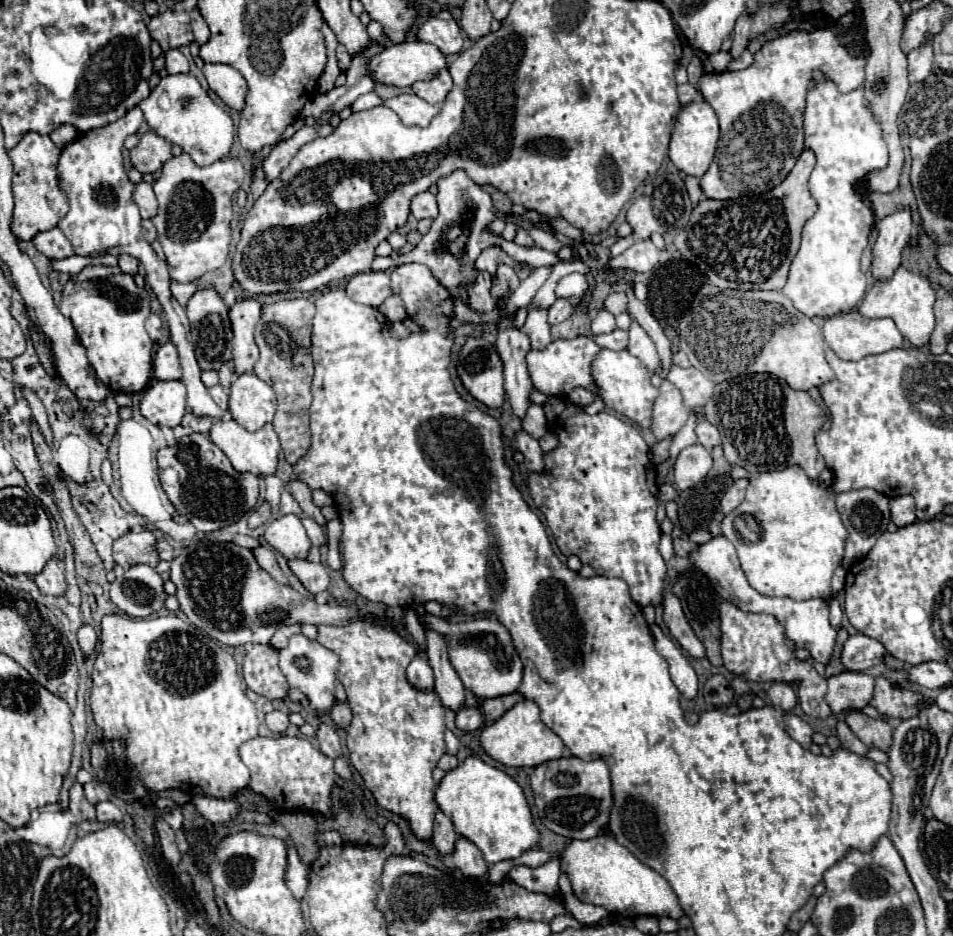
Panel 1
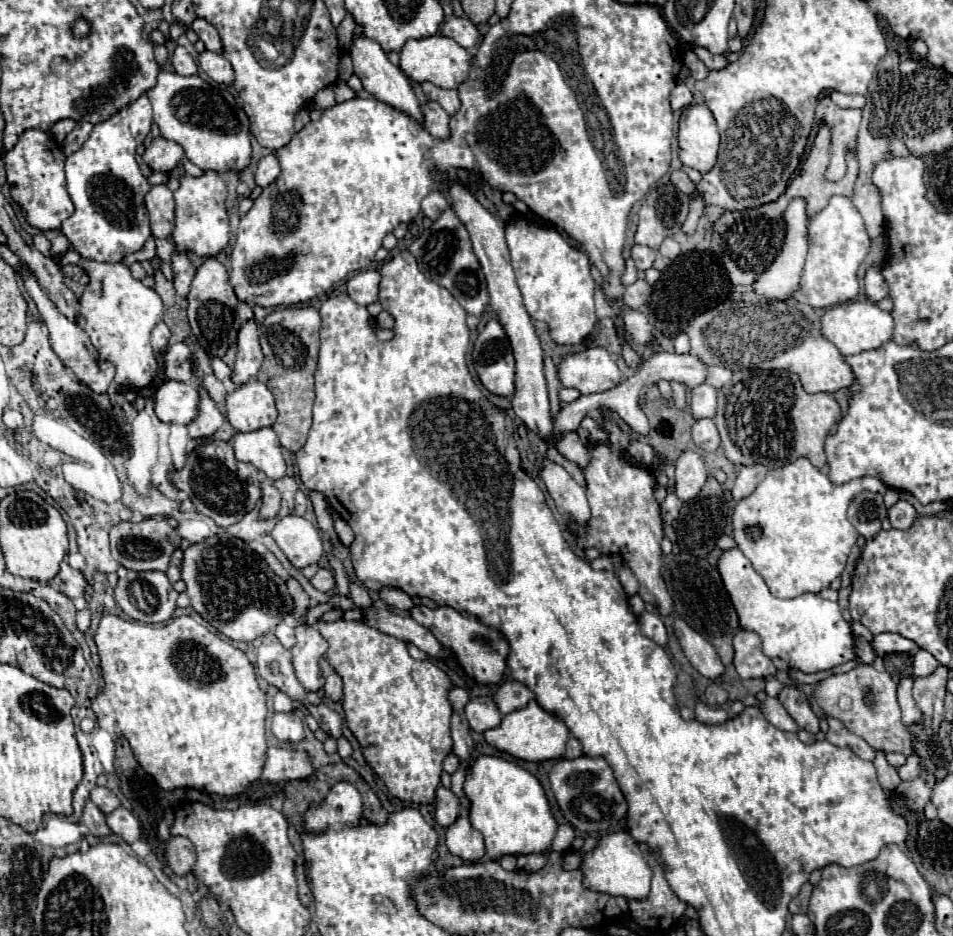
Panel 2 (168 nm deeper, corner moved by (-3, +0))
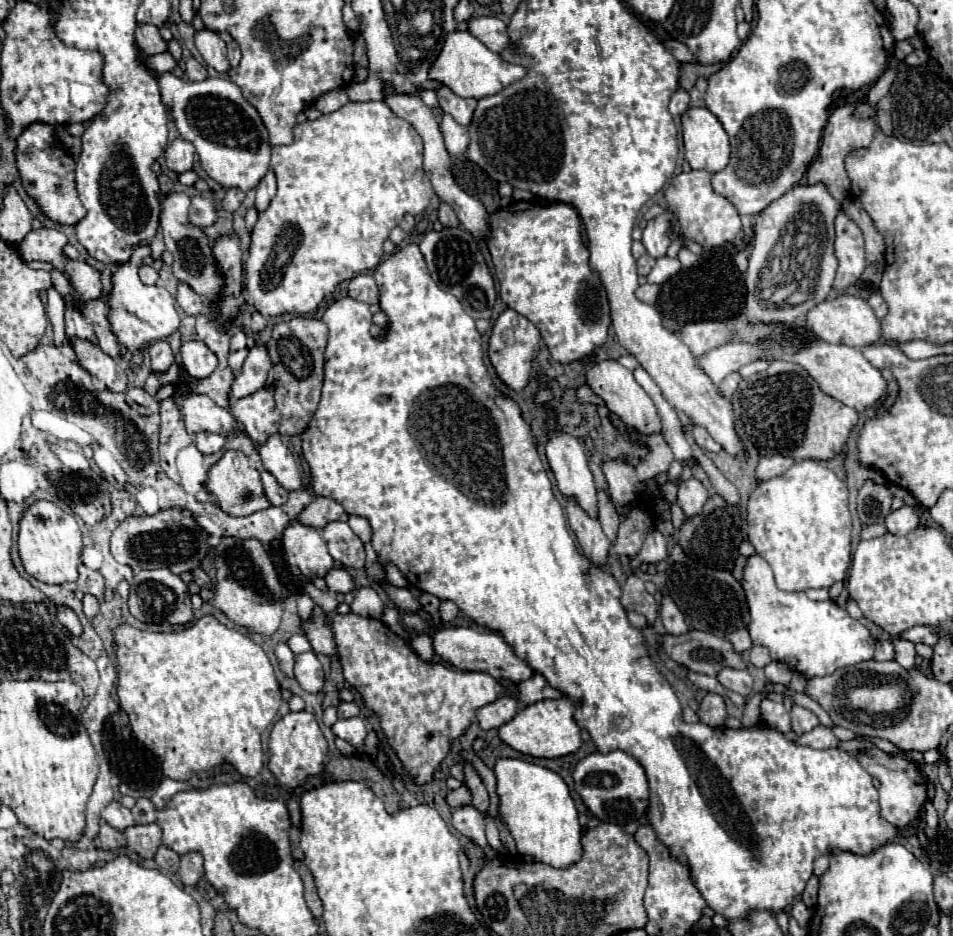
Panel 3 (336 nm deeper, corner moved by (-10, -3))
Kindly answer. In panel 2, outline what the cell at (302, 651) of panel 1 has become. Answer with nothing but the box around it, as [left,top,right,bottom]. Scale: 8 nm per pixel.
[291,626,329,692]

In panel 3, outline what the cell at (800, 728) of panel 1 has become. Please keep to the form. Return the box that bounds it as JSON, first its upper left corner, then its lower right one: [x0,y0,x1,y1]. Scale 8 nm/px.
[762,699,792,733]

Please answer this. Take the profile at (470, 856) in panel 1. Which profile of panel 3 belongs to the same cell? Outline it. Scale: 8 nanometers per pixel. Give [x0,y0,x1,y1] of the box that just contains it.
[452,805,488,847]

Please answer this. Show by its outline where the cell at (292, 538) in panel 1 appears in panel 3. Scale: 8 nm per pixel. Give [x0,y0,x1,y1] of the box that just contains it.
[282,521,332,577]

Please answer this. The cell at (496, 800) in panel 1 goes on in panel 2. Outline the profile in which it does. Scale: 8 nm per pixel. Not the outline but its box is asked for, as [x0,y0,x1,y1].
[465,756,559,860]

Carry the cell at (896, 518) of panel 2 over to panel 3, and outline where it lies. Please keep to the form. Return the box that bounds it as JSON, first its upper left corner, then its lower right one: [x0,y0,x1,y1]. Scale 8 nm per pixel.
[886,505,920,535]

